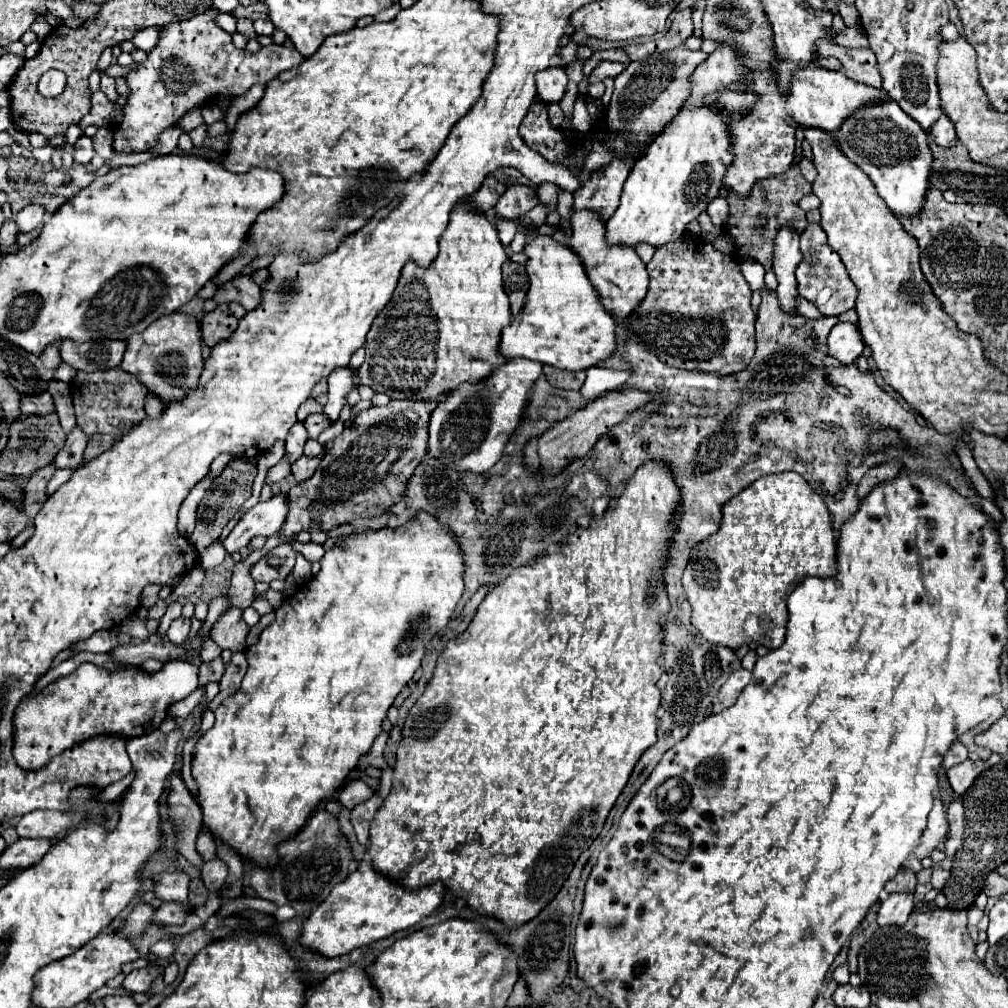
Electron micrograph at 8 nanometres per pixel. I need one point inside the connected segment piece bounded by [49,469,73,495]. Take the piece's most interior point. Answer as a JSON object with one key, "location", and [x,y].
{"location":[62,475]}

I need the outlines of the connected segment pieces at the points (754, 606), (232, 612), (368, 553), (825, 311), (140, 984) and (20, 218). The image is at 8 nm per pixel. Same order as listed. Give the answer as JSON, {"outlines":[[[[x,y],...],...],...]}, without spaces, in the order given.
{"outlines":[[[[783,471],[783,473],[775,473],[775,475],[765,475],[761,479],[757,479],[753,485],[749,485],[747,489],[743,489],[737,497],[729,499],[723,509],[721,509],[723,517],[721,517],[721,525],[719,531],[713,537],[705,537],[705,541],[701,541],[701,545],[695,545],[691,551],[691,559],[685,567],[683,573],[683,589],[689,597],[689,603],[693,607],[693,617],[691,623],[695,625],[695,629],[711,643],[717,645],[725,645],[729,649],[739,649],[741,645],[749,645],[749,643],[757,643],[763,645],[767,649],[777,649],[781,647],[783,639],[785,639],[785,627],[787,627],[787,597],[791,595],[791,591],[807,577],[831,577],[837,571],[837,543],[835,543],[835,531],[831,525],[831,517],[829,511],[823,503],[823,499],[809,487],[809,483],[793,471]]],[[[233,607],[233,609],[229,609],[229,613],[223,613],[219,617],[215,627],[211,629],[211,639],[219,647],[231,649],[235,653],[235,651],[245,649],[247,633],[249,633],[249,627],[243,621],[243,611],[239,607]]],[[[421,513],[407,527],[401,529],[381,529],[381,531],[365,531],[355,533],[351,537],[339,537],[337,547],[323,555],[323,567],[319,575],[315,575],[307,585],[303,585],[293,597],[277,609],[277,619],[261,633],[259,643],[245,651],[249,669],[243,677],[239,691],[233,697],[221,701],[215,709],[215,725],[209,729],[195,745],[193,751],[193,779],[197,783],[197,803],[203,811],[203,825],[213,835],[215,845],[225,845],[235,851],[243,861],[253,861],[253,865],[273,865],[277,861],[277,845],[297,835],[313,809],[327,797],[331,797],[345,781],[345,777],[359,765],[359,759],[369,753],[373,739],[383,731],[381,723],[387,717],[387,709],[393,705],[395,697],[407,685],[407,681],[421,667],[421,659],[425,655],[425,647],[431,637],[443,631],[449,623],[449,617],[463,595],[463,557],[455,539],[449,535],[435,517],[429,513]]],[[[809,223],[807,229],[801,233],[801,253],[803,253],[803,261],[797,267],[799,295],[815,303],[821,315],[827,317],[839,317],[841,313],[853,309],[857,301],[857,287],[849,279],[839,255],[827,245],[827,235],[819,223]]],[[[149,965],[149,967],[145,967],[145,969],[131,971],[131,973],[125,977],[125,981],[121,983],[121,987],[123,987],[127,993],[131,993],[131,995],[135,995],[135,993],[145,993],[145,991],[149,989],[151,981],[153,981],[159,973],[161,973],[161,967],[157,967],[157,965]]],[[[27,205],[25,209],[21,209],[15,215],[15,223],[19,227],[19,231],[33,231],[43,223],[43,215],[45,215],[45,207],[43,205]]]]}

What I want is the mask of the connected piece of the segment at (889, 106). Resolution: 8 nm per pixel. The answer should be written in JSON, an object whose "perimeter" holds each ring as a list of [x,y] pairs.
{"perimeter":[[[885,99],[883,103],[857,109],[857,113],[849,115],[841,129],[837,129],[833,135],[845,157],[849,157],[849,161],[871,177],[879,195],[893,213],[915,215],[921,211],[925,193],[929,189],[933,155],[927,145],[927,133],[911,117],[907,117],[895,101]]]}

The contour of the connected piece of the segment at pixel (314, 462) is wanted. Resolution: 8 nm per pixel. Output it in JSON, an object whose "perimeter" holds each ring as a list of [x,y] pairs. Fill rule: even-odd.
{"perimeter":[[[305,455],[299,457],[299,459],[291,465],[291,473],[293,473],[295,481],[301,483],[301,481],[313,477],[313,473],[315,473],[315,469],[317,469],[317,465],[319,465],[319,459],[321,459],[321,457],[305,457]]]}

